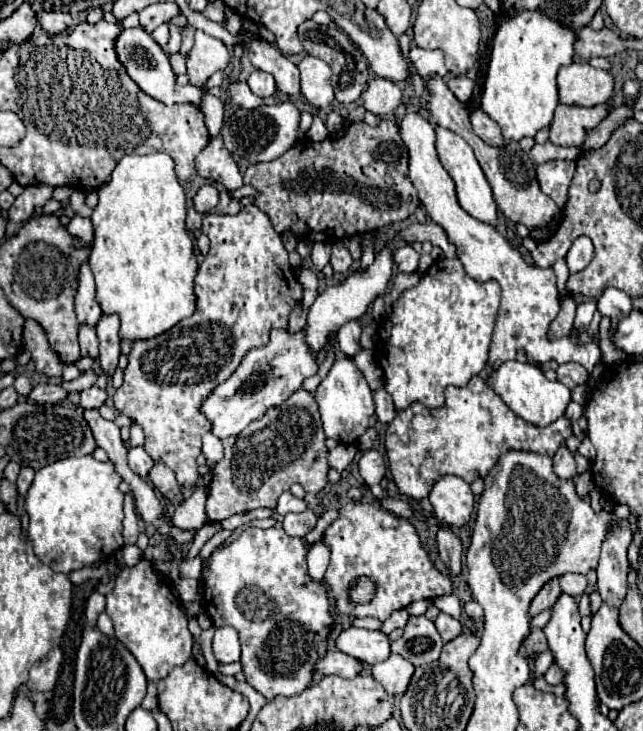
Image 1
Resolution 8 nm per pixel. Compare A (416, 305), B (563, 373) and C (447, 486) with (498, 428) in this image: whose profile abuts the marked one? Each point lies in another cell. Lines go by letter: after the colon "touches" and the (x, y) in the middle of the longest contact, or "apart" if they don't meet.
A: touches (444, 395)
B: apart
C: touches (448, 475)

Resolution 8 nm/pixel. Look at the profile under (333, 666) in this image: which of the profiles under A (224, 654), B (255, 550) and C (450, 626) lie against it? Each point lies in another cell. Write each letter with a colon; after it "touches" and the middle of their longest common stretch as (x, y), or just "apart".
A: apart
B: touches (318, 663)
C: apart

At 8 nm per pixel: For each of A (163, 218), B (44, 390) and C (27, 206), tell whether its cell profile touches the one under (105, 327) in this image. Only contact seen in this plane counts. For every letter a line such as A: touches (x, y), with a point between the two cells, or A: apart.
A: touches (119, 322)
B: apart
C: apart

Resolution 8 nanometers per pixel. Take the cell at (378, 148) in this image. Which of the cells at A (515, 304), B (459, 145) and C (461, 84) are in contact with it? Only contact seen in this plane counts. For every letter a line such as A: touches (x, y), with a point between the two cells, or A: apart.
A: touches (408, 165)
B: apart
C: apart

